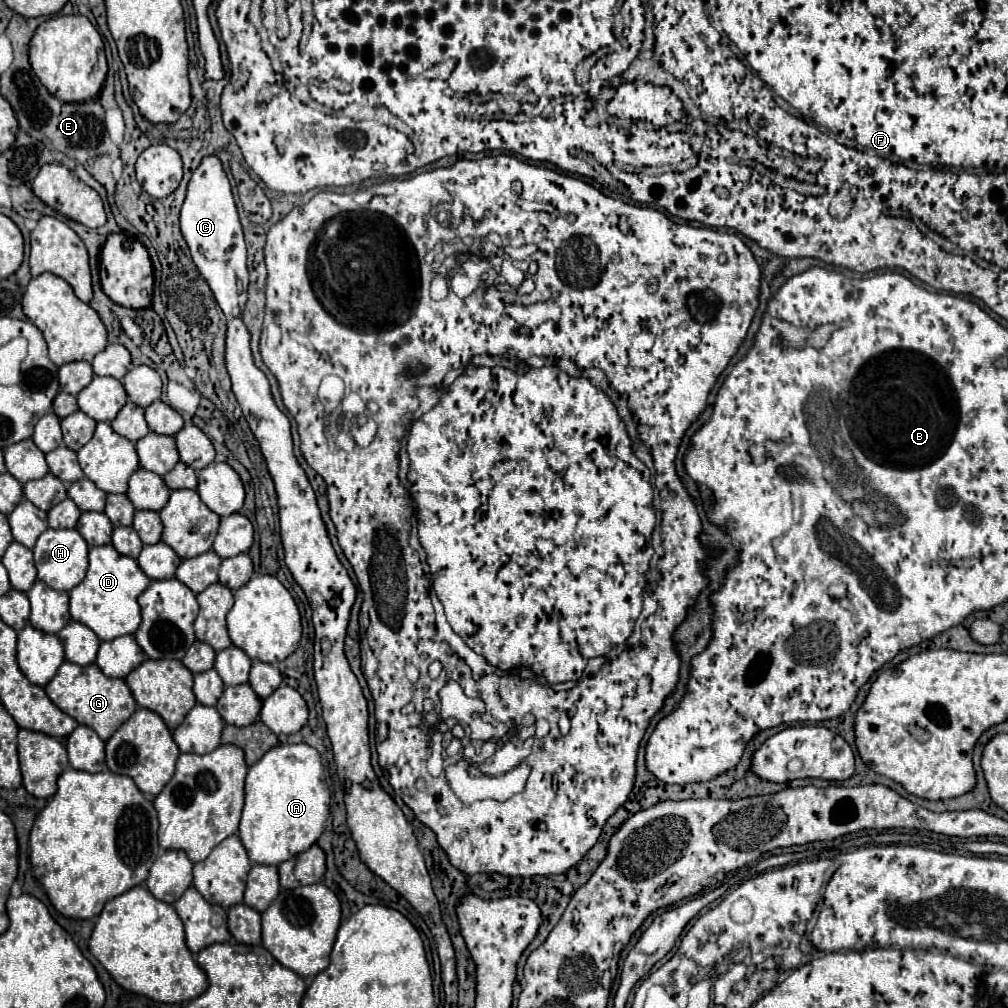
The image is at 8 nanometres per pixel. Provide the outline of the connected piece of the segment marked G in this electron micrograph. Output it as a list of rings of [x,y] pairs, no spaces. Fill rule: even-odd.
[[[64,661],[58,673],[54,675],[54,679],[44,689],[62,711],[74,717],[80,725],[94,729],[102,741],[108,741],[110,735],[136,711],[136,701],[126,681],[106,677],[94,663],[82,667],[82,665]]]

